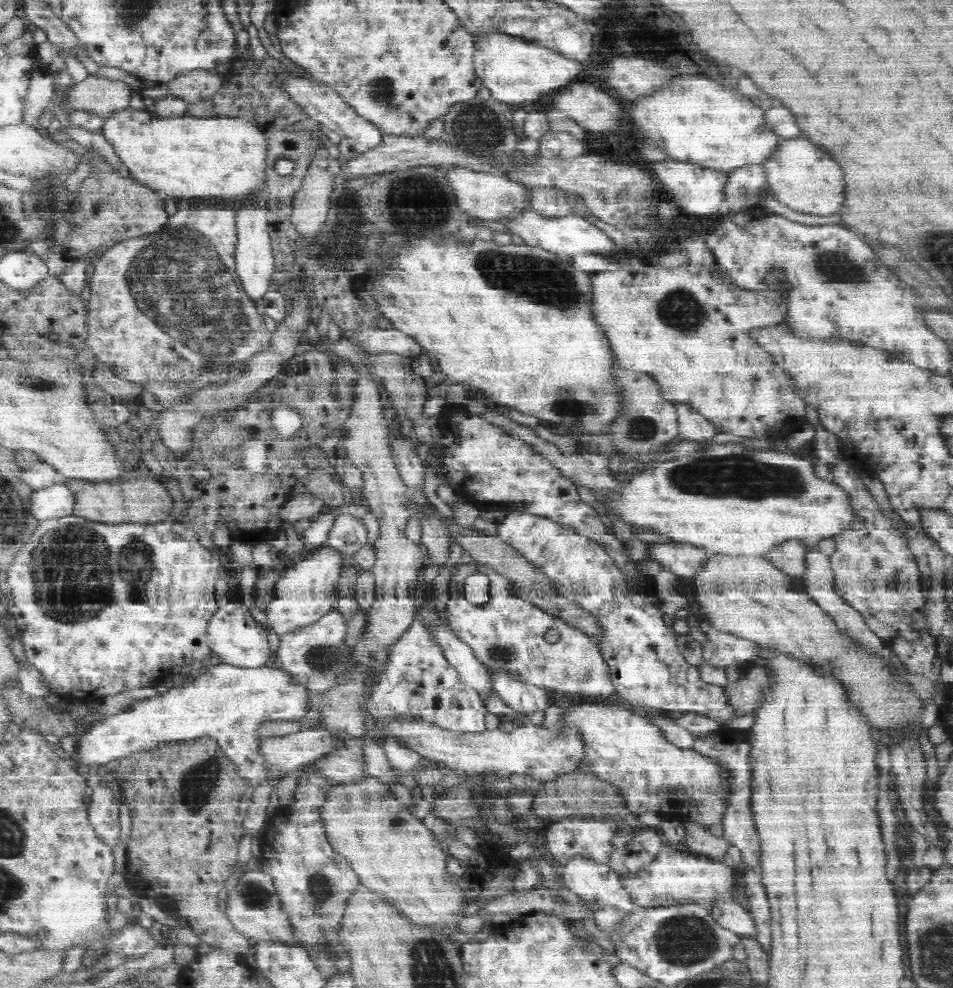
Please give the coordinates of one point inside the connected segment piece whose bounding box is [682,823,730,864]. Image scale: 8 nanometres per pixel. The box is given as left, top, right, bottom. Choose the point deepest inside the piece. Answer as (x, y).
(699, 839)

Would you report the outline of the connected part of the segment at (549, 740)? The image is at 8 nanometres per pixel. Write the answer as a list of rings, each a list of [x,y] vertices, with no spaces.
[[[538,718],[514,724],[510,732],[503,732],[497,727],[479,733],[456,733],[423,723],[399,723],[392,726],[377,724],[377,728],[383,734],[382,738],[396,735],[404,740],[404,744],[434,764],[462,771],[508,770],[510,773],[525,774],[529,784],[563,778],[562,776],[580,769],[588,756],[588,743],[580,725],[545,728]]]

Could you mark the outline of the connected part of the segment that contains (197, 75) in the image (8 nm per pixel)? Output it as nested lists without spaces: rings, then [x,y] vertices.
[[[198,69],[190,73],[182,73],[174,80],[167,81],[169,94],[181,98],[184,102],[195,103],[204,99],[210,99],[220,86],[222,81],[215,70],[205,71]]]

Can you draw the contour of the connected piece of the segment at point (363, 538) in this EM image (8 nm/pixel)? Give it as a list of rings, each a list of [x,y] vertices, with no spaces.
[[[348,511],[333,513],[333,525],[329,532],[326,546],[350,558],[358,552],[364,543],[368,542],[366,521]]]

